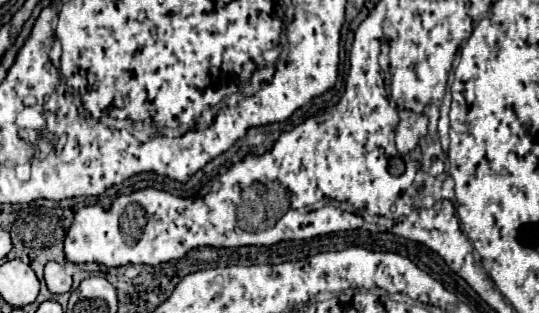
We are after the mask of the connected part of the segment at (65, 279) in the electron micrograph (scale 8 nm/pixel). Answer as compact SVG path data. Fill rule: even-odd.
M48 262L46 264L44 280L46 280L48 290L54 292L54 294L62 294L62 292L68 292L72 288L72 276L58 262Z

